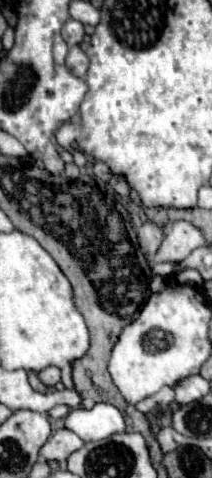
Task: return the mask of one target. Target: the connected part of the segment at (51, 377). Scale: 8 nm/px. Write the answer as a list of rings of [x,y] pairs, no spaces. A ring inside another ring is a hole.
[[[49,367],[49,369],[43,369],[39,373],[39,377],[47,387],[51,387],[51,385],[57,385],[61,381],[61,371],[57,367]]]

